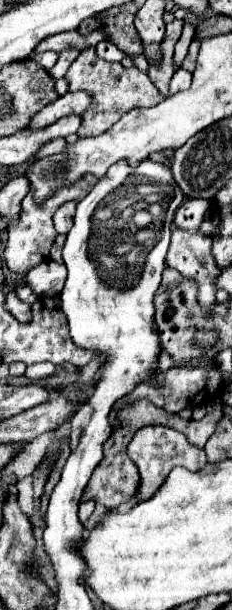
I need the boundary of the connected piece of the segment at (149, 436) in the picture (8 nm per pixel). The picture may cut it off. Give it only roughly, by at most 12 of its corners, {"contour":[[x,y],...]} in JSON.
{"contour":[[144,427],[128,447],[150,499],[168,473],[198,471],[204,449],[176,429]]}

